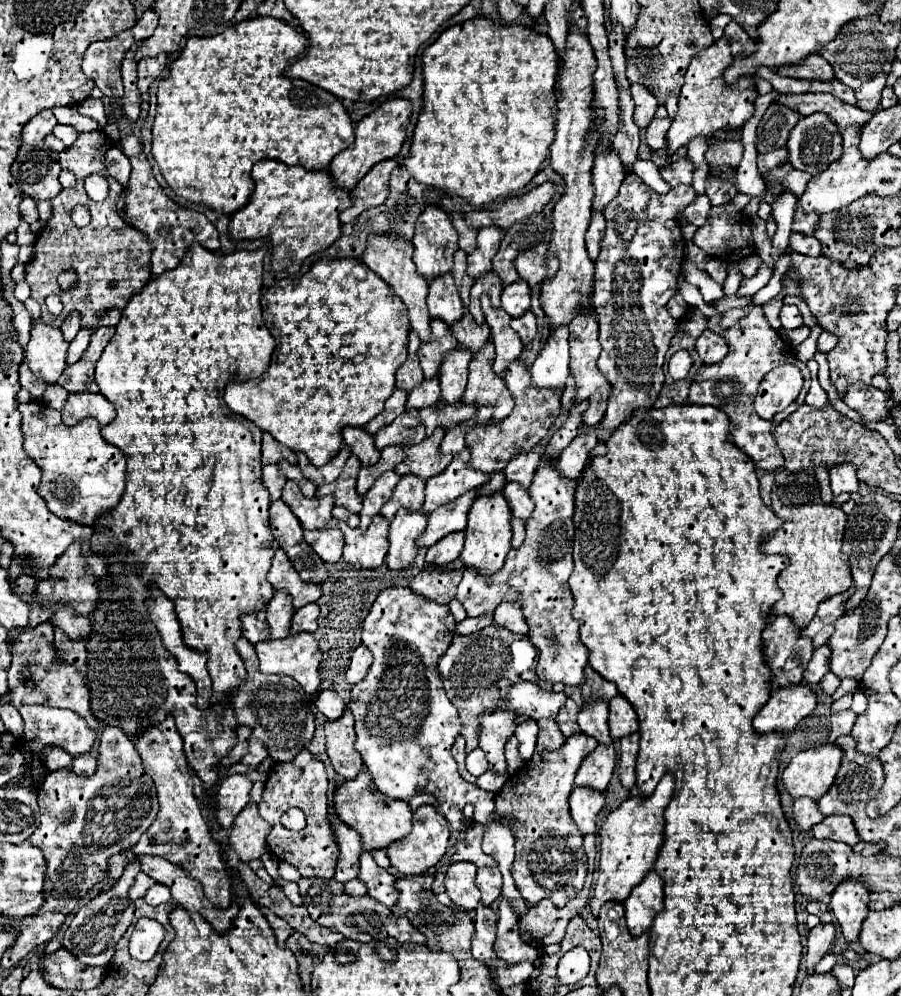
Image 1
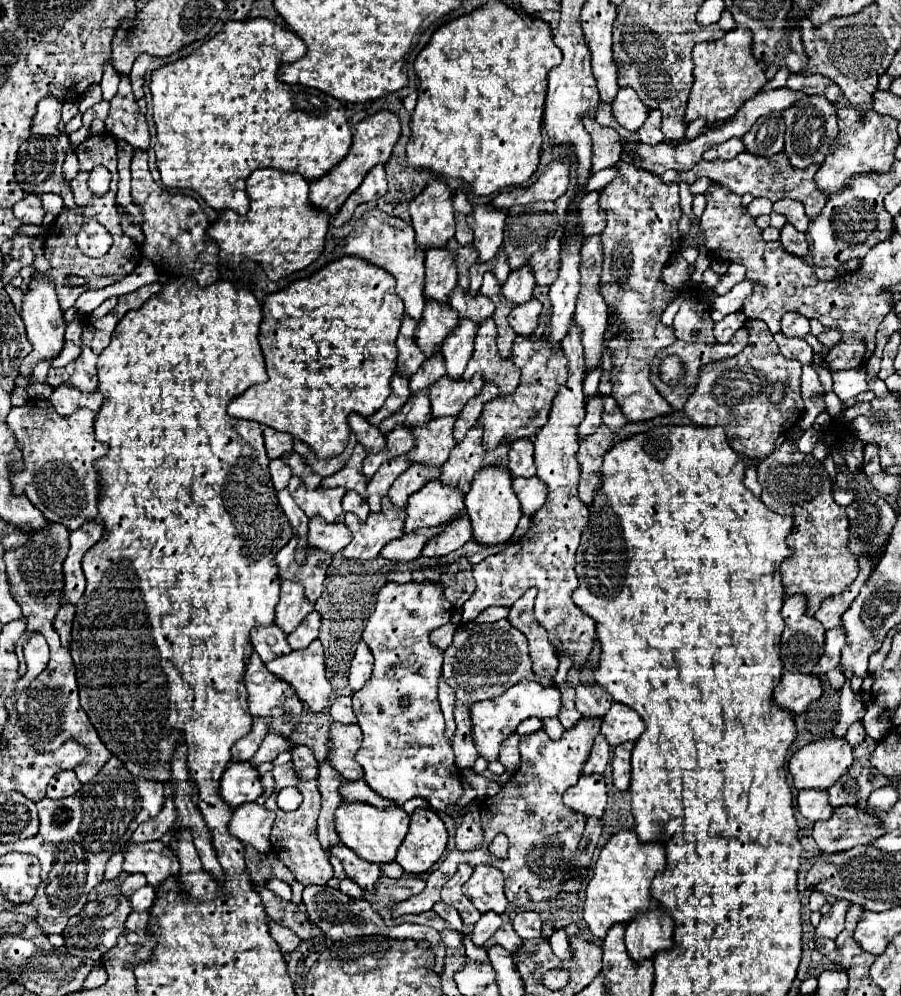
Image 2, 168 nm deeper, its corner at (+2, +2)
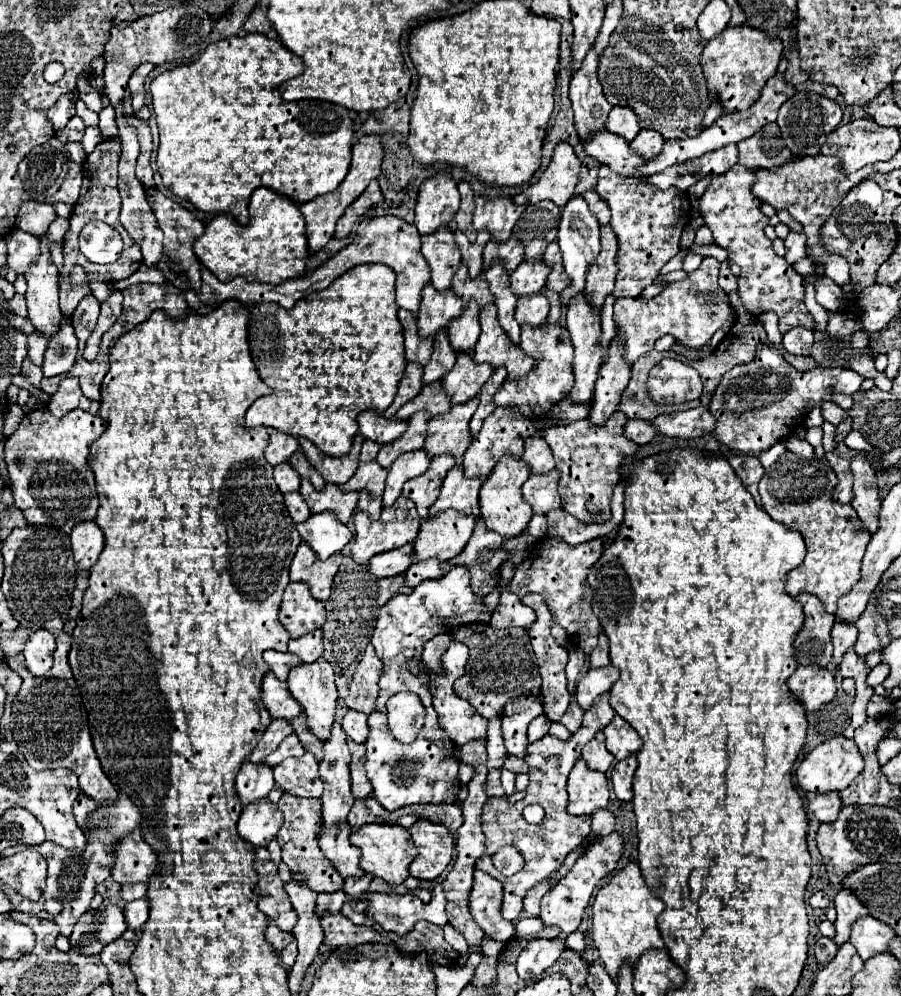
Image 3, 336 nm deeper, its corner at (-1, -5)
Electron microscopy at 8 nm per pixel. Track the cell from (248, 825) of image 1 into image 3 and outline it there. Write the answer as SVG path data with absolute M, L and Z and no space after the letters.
M258 800L242 810L238 820L238 834L254 846L268 846L282 826L282 814L276 804Z

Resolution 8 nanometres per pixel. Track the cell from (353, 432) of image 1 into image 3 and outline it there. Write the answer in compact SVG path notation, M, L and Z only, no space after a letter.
M362 412L358 416L358 426L360 426L360 434L366 440L374 440L378 444L390 444L396 438L400 438L400 434L404 434L406 430L406 422L400 422L396 418L388 420L374 412Z

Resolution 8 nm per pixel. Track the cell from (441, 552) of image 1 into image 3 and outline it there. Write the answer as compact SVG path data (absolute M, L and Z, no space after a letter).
M454 510L436 514L434 518L424 520L420 526L418 538L414 542L416 560L454 558L468 544L468 538L472 536L474 526L476 526L474 516L466 516Z

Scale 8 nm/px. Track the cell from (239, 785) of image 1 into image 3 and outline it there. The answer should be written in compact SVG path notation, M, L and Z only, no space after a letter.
M244 762L240 766L240 772L236 776L236 794L242 802L242 806L248 806L256 800L266 798L272 788L274 788L272 768L268 764Z

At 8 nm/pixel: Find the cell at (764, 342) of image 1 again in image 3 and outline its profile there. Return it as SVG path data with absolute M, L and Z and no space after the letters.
M760 344L756 348L756 358L726 372L712 394L710 412L716 418L712 434L734 454L760 454L772 444L792 436L810 410L824 398L834 394L854 394L860 390L862 382L864 378L850 368L818 366L816 370L800 374L784 360L780 350L770 348L770 344Z

